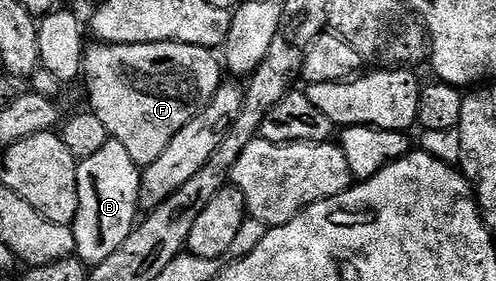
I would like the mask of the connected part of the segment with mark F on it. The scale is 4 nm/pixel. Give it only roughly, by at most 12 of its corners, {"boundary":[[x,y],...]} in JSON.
{"boundary":[[93,42],[91,114],[148,167],[222,86],[211,50]]}

